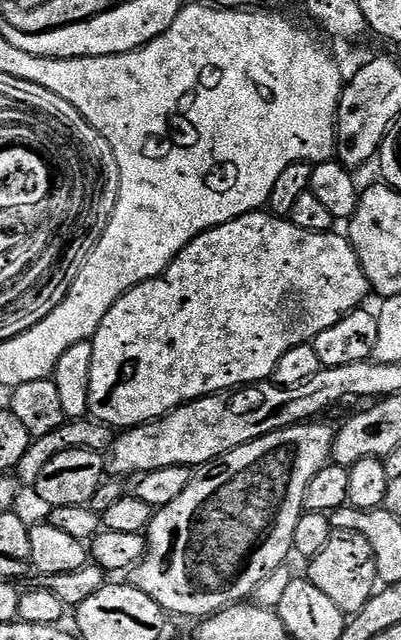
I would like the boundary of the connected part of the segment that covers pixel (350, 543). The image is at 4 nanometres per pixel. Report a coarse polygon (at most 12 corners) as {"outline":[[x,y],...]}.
{"outline":[[332,529],[306,566],[348,616],[380,585],[373,548],[356,530]]}

